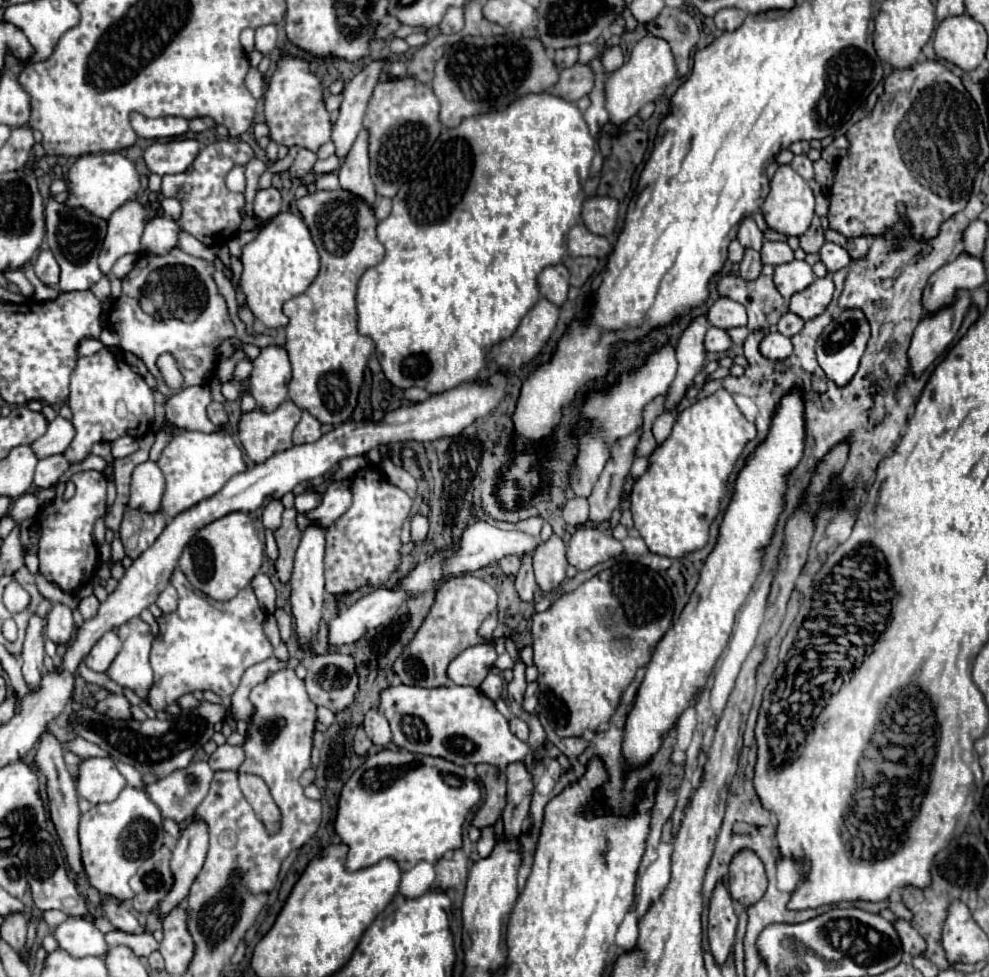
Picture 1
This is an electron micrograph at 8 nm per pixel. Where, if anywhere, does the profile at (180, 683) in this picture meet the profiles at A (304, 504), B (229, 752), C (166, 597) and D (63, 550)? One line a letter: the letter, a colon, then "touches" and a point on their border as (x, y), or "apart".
A: apart
B: apart
C: touches (177, 600)
D: apart

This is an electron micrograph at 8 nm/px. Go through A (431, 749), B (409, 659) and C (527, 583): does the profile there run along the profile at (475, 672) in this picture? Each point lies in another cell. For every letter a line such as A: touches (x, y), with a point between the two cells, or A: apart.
A: touches (463, 685)
B: touches (460, 653)
C: apart

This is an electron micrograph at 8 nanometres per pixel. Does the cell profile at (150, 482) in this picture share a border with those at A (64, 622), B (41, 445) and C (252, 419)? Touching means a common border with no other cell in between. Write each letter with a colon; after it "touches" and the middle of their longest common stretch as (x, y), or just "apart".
A: apart
B: apart
C: apart

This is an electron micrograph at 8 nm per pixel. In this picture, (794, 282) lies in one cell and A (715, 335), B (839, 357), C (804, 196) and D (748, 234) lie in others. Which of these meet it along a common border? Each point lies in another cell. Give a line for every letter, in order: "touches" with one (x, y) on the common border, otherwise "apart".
A: apart
B: apart
C: apart
D: apart

